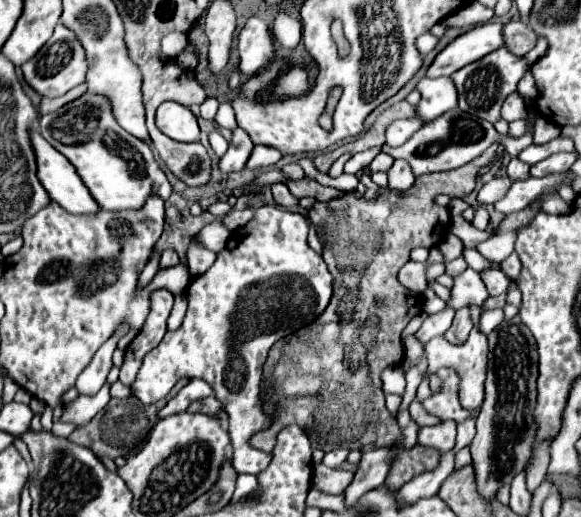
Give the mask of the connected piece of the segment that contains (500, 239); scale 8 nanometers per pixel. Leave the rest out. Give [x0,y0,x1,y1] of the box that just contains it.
[476,202,542,262]

